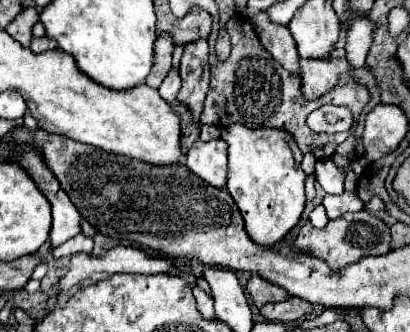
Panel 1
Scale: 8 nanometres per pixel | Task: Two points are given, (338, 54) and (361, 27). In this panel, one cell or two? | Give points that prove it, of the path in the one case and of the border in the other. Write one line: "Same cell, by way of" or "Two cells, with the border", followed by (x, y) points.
Two cells, with the border (348, 22), (349, 30), (346, 36), (345, 51), (347, 59), (351, 64), (351, 68)

